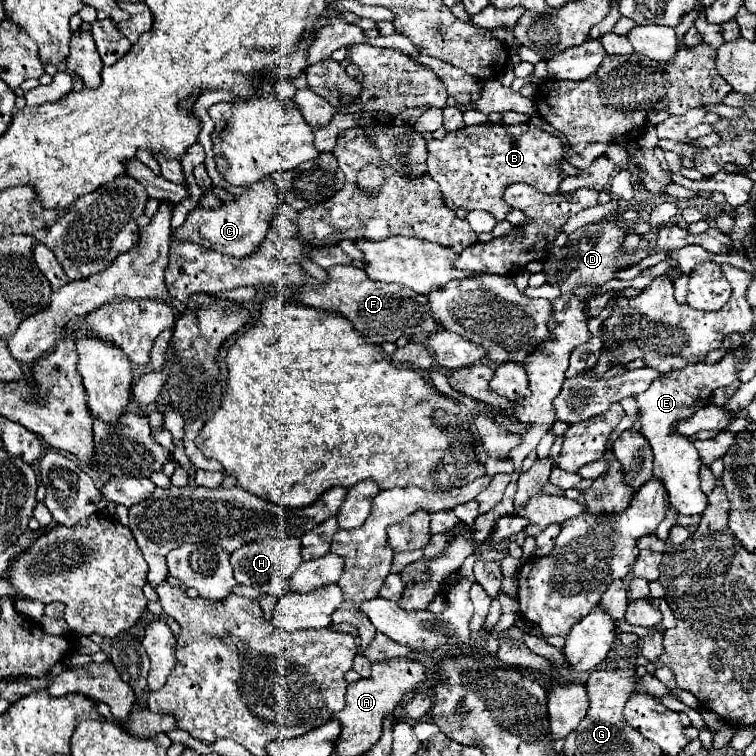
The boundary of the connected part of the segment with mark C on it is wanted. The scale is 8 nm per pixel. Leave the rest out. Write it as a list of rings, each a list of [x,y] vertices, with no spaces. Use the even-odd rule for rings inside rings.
[[[264,178],[264,182],[256,182],[248,186],[248,192],[242,194],[236,202],[226,202],[218,210],[208,208],[194,208],[188,212],[184,224],[172,232],[178,242],[192,242],[220,254],[228,254],[234,258],[248,258],[256,252],[256,248],[264,242],[264,232],[268,230],[276,208],[282,204],[282,196],[274,178]]]

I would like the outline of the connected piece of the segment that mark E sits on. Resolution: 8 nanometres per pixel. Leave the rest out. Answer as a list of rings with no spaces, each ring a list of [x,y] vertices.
[[[742,342],[736,350],[726,350],[726,354],[716,364],[700,362],[700,364],[686,366],[684,370],[663,373],[660,378],[651,383],[646,392],[634,396],[640,410],[640,422],[642,422],[640,434],[650,442],[654,452],[654,478],[664,484],[670,504],[680,514],[686,516],[702,514],[708,500],[704,494],[700,494],[700,476],[696,474],[700,462],[698,450],[690,442],[690,438],[678,434],[674,428],[678,422],[690,418],[698,410],[696,404],[708,404],[708,398],[716,388],[730,386],[732,382],[736,382],[738,372],[748,362],[748,358],[750,358],[748,346]]]

